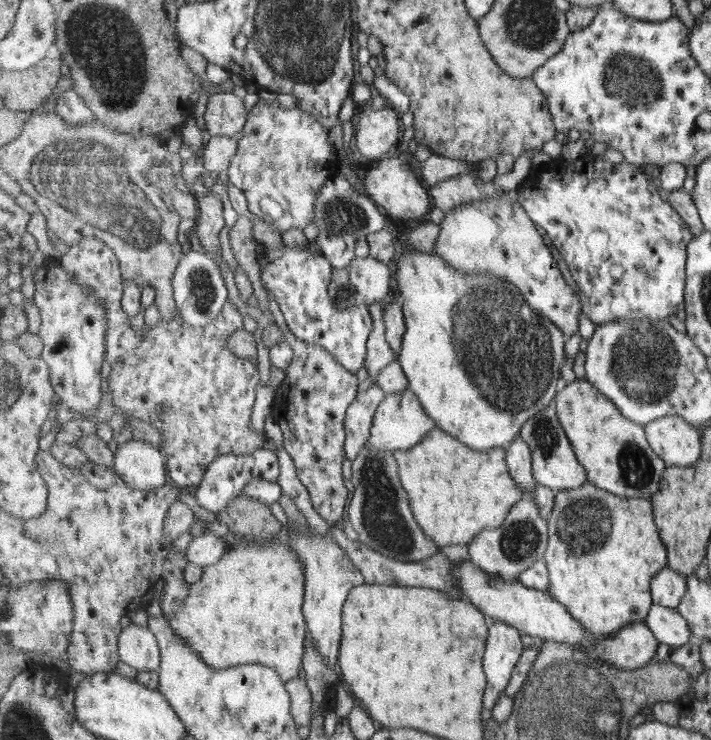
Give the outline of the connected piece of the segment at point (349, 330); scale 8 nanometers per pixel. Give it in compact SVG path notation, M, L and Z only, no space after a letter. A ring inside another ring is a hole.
M314 245L306 249L281 247L264 249L259 254L264 289L271 291L282 312L289 330L300 340L311 345L323 346L350 373L355 374L365 366L368 356L368 341L374 330L373 315L369 306L337 308L329 296L329 284L333 266L329 259L317 251Z

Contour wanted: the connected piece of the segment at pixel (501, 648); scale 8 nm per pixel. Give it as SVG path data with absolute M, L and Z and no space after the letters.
M493 621L483 654L483 672L487 686L483 692L483 712L485 723L493 720L493 709L500 694L510 683L514 668L523 654L520 630L510 624Z

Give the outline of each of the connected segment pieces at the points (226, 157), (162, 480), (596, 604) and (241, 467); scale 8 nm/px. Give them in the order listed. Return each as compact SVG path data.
M210 137L203 148L205 173L223 172L231 166L234 156L238 153L238 141L234 137Z
M149 441L121 443L114 456L116 471L134 489L161 490L169 481L167 458Z
M587 482L576 489L558 491L556 493L555 506L556 508L552 517L548 519L550 537L549 547L547 547L547 552L545 553L545 561L551 579L549 594L551 594L554 599L557 599L557 602L564 604L576 620L582 622L583 626L588 631L591 631L596 639L612 637L614 633L618 633L627 625L645 622L654 604L652 597L652 578L655 577L660 570L668 566L668 548L663 543L660 530L656 523L652 499L645 500L637 497L620 497L595 486L591 482Z
M265 448L242 455L227 453L221 457L217 457L216 460L208 466L208 470L204 474L204 480L201 481L194 496L200 506L219 515L229 506L234 498L242 494L243 489L250 482L257 479L277 482L280 477L280 468L278 453Z

